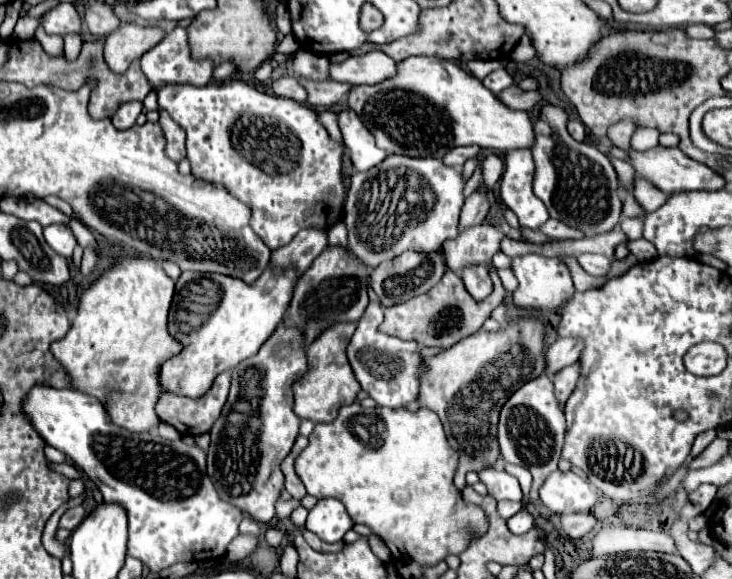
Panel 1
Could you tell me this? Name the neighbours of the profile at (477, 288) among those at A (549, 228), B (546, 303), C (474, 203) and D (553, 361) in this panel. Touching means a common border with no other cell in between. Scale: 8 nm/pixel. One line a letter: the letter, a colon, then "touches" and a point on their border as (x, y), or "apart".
A: apart
B: apart
C: apart
D: apart

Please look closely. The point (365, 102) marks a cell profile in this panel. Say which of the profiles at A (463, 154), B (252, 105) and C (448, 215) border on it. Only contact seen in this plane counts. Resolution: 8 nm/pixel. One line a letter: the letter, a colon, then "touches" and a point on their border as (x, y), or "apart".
A: touches (460, 146)
B: apart
C: touches (415, 157)

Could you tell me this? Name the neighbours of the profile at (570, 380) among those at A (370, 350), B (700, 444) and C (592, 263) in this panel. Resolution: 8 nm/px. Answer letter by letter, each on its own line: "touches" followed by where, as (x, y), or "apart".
A: apart
B: apart
C: apart

